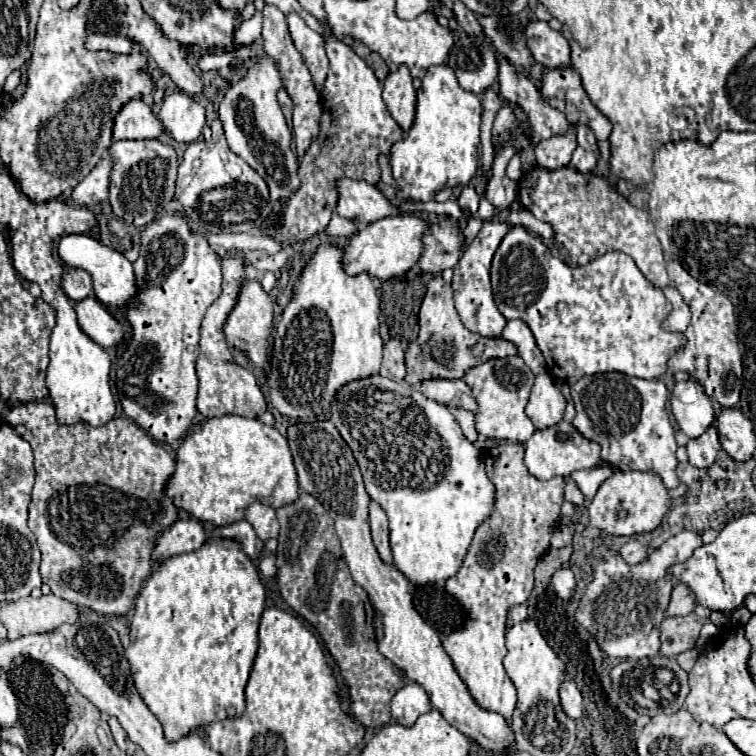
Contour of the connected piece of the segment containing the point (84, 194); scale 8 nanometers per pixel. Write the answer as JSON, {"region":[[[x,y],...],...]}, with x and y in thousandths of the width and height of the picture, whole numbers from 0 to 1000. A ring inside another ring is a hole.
{"region":[[[138,208],[95,253],[95,263],[106,274],[127,274],[143,263],[143,234],[148,224],[148,210]]]}

